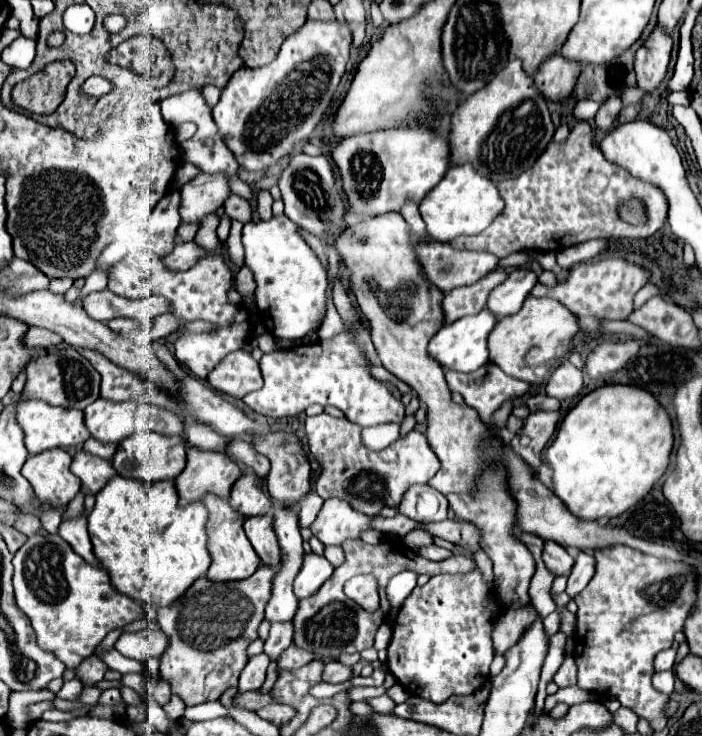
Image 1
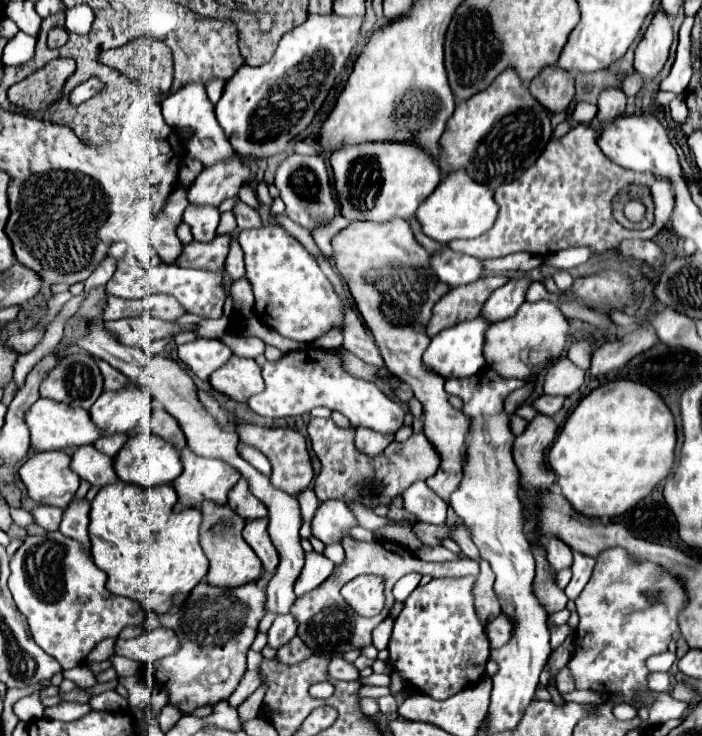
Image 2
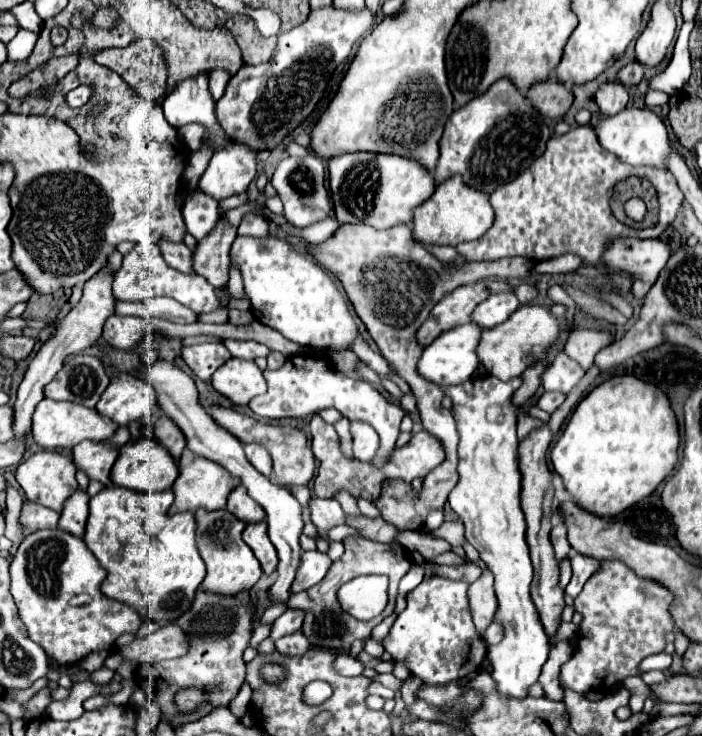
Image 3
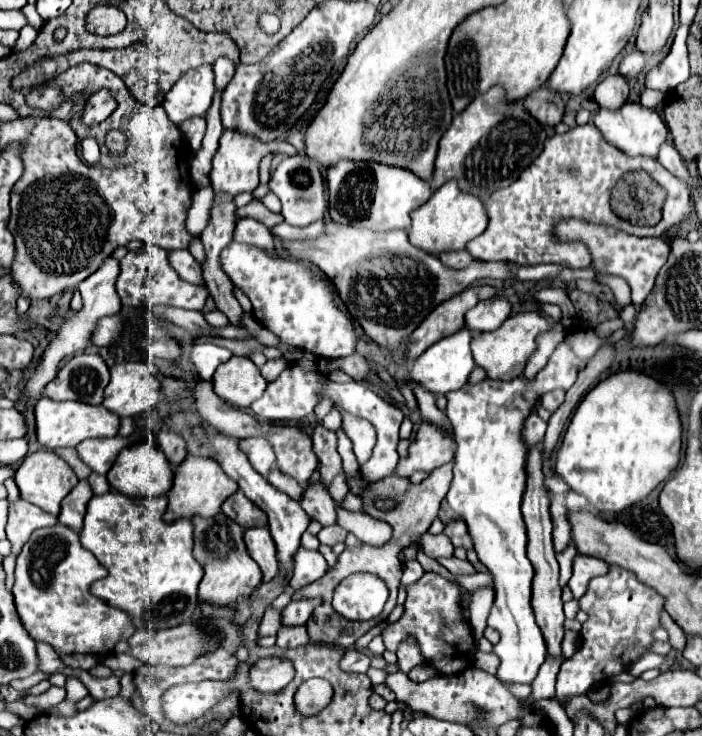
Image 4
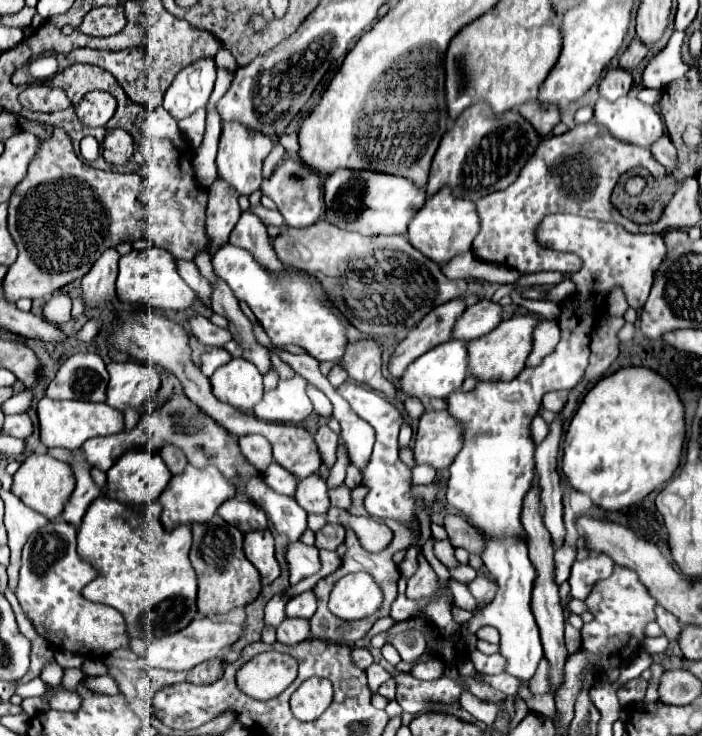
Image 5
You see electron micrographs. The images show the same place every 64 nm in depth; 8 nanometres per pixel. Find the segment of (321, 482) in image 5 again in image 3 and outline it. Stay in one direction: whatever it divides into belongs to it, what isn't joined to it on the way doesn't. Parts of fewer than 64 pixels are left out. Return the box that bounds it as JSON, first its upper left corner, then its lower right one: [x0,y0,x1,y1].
[310,498,346,542]

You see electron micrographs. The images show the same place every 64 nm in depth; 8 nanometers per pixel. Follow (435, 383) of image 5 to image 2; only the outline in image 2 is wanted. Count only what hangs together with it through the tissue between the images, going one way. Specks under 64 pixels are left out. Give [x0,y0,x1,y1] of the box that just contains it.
[424,316,490,378]

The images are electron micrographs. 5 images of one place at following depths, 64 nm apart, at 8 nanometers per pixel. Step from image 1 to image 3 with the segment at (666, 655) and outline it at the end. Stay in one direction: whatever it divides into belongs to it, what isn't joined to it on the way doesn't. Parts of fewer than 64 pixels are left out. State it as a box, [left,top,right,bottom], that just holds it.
[640,652,672,672]

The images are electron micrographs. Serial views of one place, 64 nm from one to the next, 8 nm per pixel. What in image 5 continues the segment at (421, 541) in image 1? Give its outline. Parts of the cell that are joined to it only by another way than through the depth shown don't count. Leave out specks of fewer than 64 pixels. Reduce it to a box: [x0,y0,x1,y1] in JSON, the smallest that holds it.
[444,516,484,554]

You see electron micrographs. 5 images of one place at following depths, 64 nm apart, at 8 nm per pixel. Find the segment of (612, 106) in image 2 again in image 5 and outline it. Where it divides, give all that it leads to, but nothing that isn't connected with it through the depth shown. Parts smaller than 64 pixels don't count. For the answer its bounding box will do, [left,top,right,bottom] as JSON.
[598,68,632,102]

